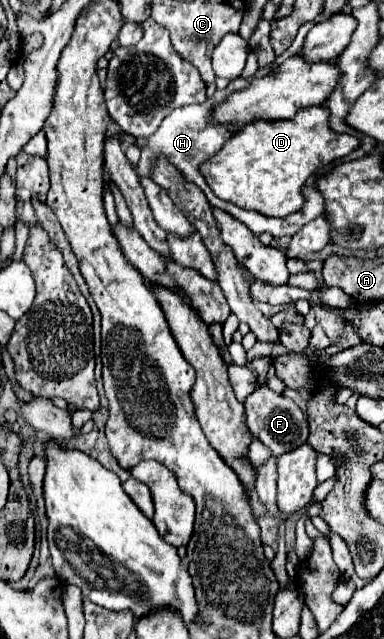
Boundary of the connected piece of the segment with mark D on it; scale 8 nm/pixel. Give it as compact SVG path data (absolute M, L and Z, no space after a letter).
M310 106L298 110L292 120L256 120L246 124L200 166L200 172L220 200L244 210L256 210L264 216L288 216L302 208L300 190L306 178L358 146L358 138L336 134L328 128L328 112L324 106Z

